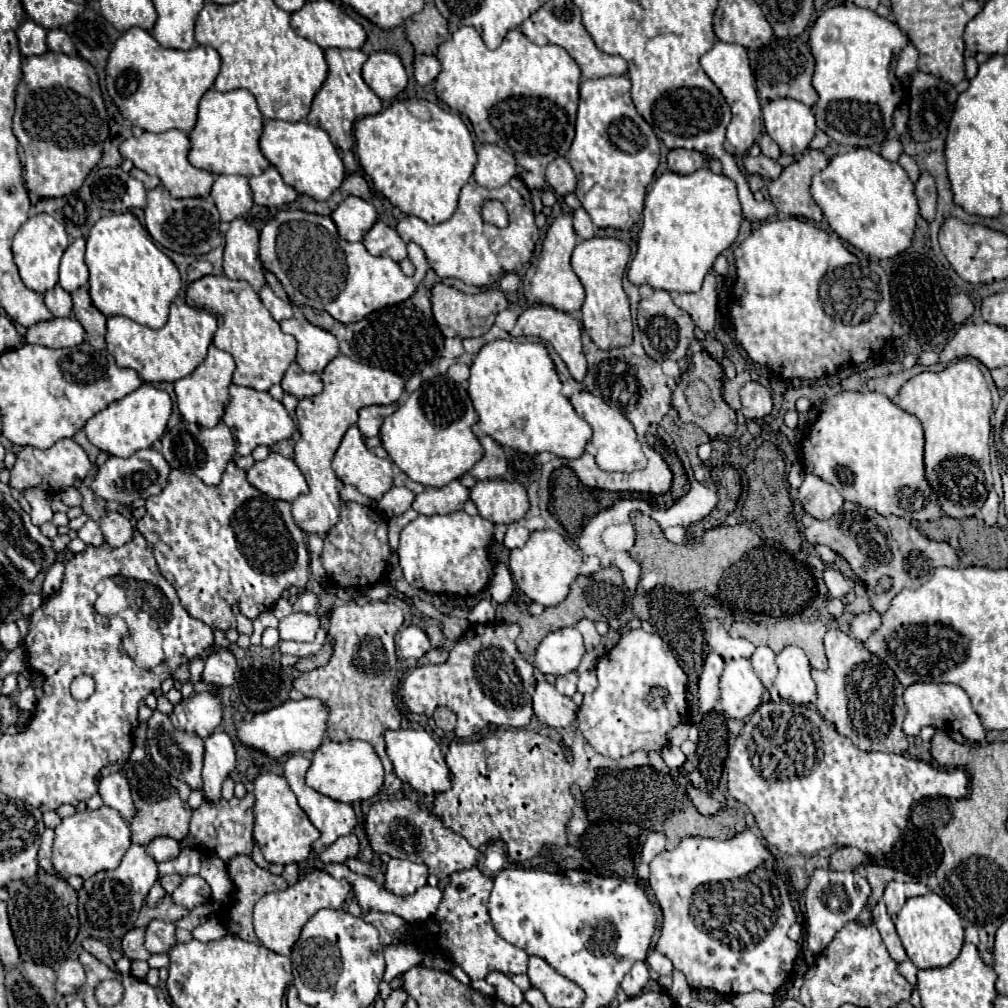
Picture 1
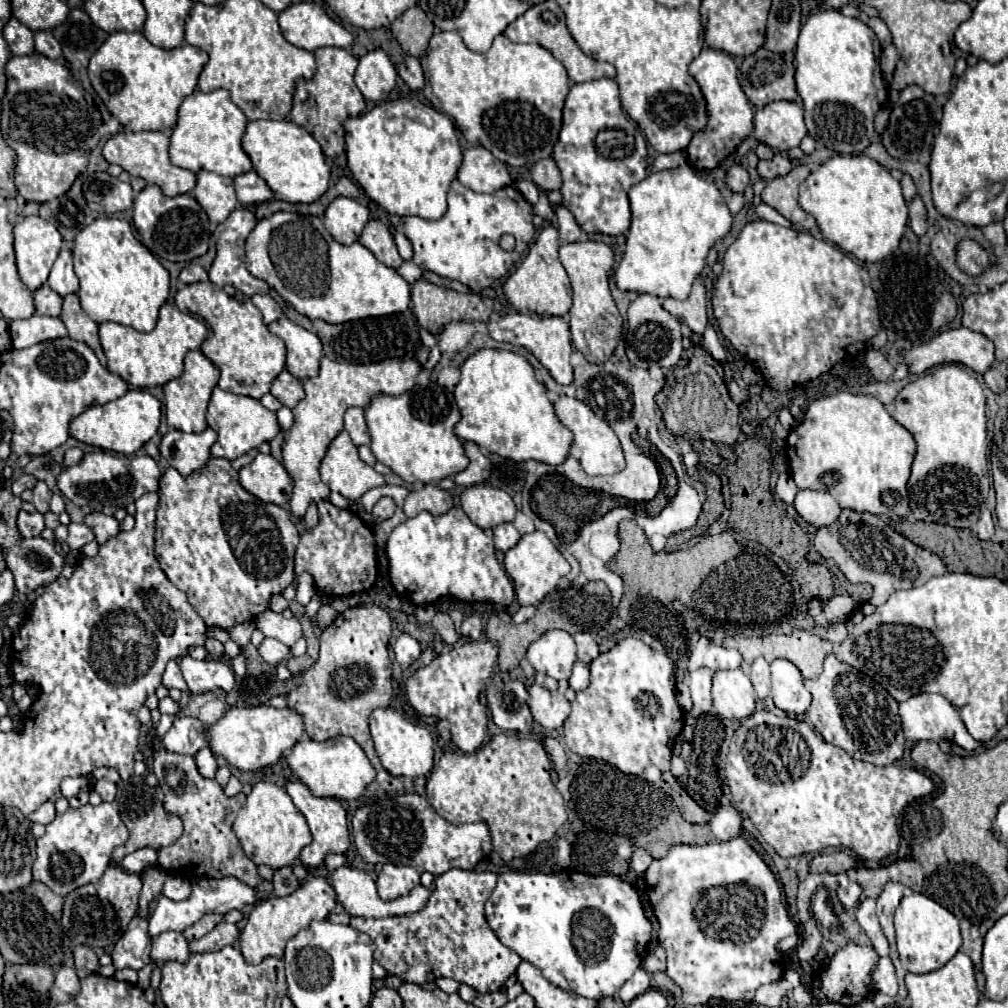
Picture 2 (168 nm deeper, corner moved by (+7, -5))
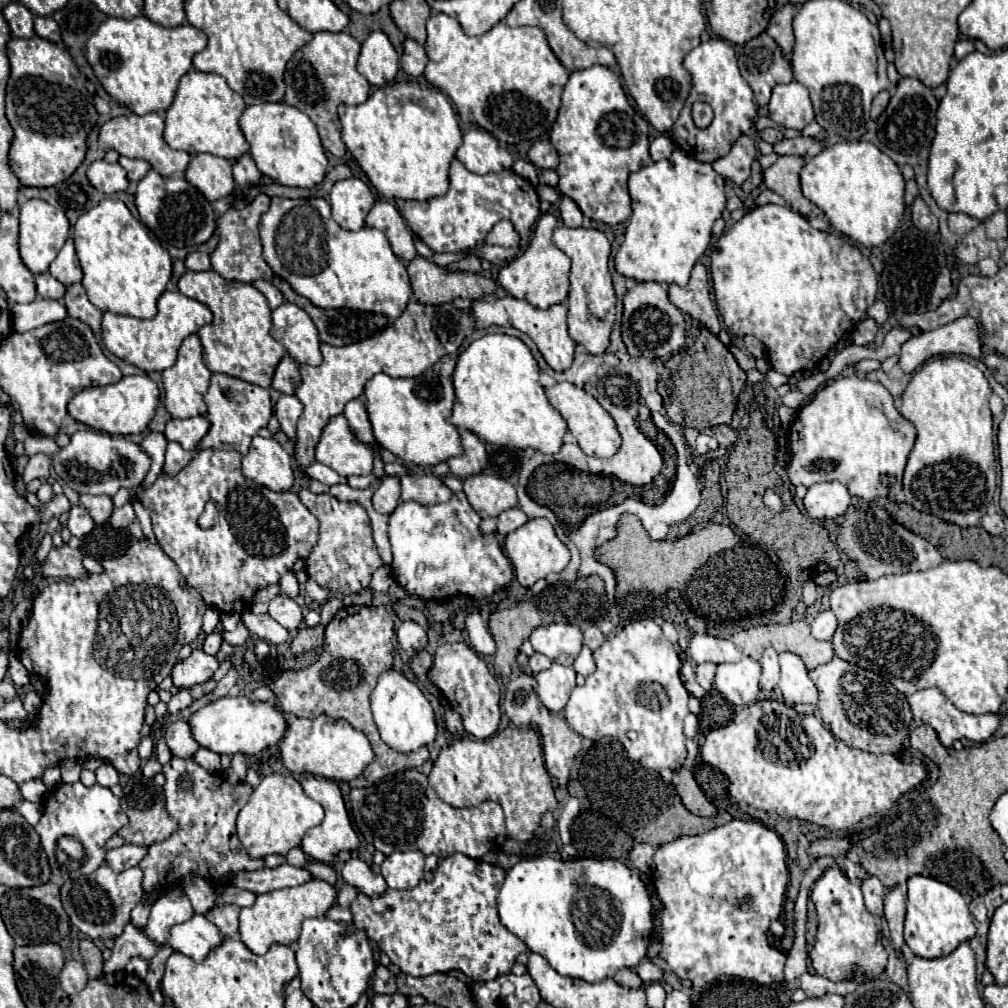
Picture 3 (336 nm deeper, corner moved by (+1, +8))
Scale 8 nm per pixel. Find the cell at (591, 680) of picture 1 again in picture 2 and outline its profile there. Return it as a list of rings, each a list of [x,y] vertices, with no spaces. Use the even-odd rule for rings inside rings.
[[[577,661],[573,667],[573,675],[569,677],[569,687],[575,691],[583,691],[589,687],[589,667],[585,667],[581,661]]]

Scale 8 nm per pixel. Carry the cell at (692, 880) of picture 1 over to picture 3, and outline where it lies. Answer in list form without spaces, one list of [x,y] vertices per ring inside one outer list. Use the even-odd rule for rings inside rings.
[[[731,820],[723,826],[717,826],[709,832],[703,832],[703,834],[697,834],[697,836],[681,836],[669,844],[663,844],[657,848],[655,852],[655,888],[657,888],[657,896],[659,900],[663,902],[663,914],[661,914],[661,952],[659,956],[663,960],[669,960],[669,968],[673,972],[677,972],[677,976],[685,976],[693,982],[693,986],[705,986],[709,982],[713,982],[717,976],[739,976],[739,978],[747,978],[747,980],[753,980],[753,982],[759,982],[759,984],[773,984],[773,982],[783,982],[783,968],[787,956],[781,950],[769,946],[767,942],[767,930],[769,930],[769,922],[771,918],[779,918],[781,910],[783,910],[783,896],[785,896],[785,890],[787,890],[787,884],[789,884],[789,870],[787,870],[787,854],[785,854],[785,844],[781,840],[781,836],[759,824],[759,822],[753,822],[753,820]],[[769,866],[785,866],[785,872],[777,872],[775,870],[769,870]]]

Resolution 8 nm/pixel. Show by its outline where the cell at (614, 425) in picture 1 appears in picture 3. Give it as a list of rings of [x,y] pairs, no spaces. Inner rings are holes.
[[[559,382],[551,388],[545,388],[547,400],[549,404],[565,418],[567,422],[567,430],[577,438],[579,448],[587,454],[587,456],[597,456],[597,458],[605,458],[615,454],[615,450],[619,450],[619,432],[617,426],[613,422],[613,418],[607,414],[607,410],[585,390],[577,388],[571,382]]]

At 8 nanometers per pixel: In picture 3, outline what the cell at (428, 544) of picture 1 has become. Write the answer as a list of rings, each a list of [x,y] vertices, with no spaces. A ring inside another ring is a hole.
[[[455,492],[449,502],[435,506],[401,502],[389,516],[389,542],[393,550],[391,572],[395,582],[407,594],[423,600],[445,600],[455,594],[489,598],[493,592],[507,588],[513,580],[511,562],[501,552],[493,534],[481,534],[479,522],[481,518],[463,492]]]

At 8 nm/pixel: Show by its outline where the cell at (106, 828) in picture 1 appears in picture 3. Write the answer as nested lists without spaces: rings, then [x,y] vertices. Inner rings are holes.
[[[81,782],[75,784],[59,784],[53,788],[43,800],[43,816],[35,826],[35,832],[41,836],[41,846],[47,852],[51,862],[51,872],[57,880],[77,878],[79,874],[91,874],[105,862],[105,842],[123,826],[127,824],[127,816],[121,808],[119,798],[99,784],[83,786]],[[59,838],[73,838],[83,846],[83,856],[71,858],[59,846]]]

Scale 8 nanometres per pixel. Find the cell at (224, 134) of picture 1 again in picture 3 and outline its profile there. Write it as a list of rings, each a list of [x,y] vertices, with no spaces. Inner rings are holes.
[[[191,68],[177,86],[175,100],[165,112],[163,138],[173,150],[185,150],[189,154],[209,152],[235,162],[239,154],[249,150],[247,140],[239,128],[239,116],[245,110],[243,98],[233,92],[225,78],[219,74],[205,74]]]

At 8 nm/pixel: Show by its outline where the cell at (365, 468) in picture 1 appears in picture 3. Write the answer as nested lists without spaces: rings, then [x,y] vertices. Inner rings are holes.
[[[343,414],[329,418],[315,446],[315,458],[339,476],[367,476],[373,472],[371,448],[351,434]]]

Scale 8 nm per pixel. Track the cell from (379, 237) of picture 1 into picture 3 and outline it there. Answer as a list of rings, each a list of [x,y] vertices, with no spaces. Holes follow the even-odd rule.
[[[385,200],[375,202],[371,212],[367,214],[367,226],[381,230],[393,248],[393,254],[401,258],[403,262],[409,262],[417,256],[417,250],[413,246],[413,232],[397,212],[397,208]]]

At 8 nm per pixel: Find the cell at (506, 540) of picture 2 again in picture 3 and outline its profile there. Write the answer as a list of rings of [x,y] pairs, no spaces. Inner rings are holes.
[[[519,508],[505,510],[503,514],[497,516],[497,532],[499,532],[501,536],[505,536],[505,534],[509,534],[511,530],[523,526],[527,520],[529,520],[527,514],[523,514]]]

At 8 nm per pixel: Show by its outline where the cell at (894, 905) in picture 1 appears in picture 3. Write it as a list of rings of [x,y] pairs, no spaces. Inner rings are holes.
[[[895,886],[887,892],[885,896],[885,918],[889,922],[889,938],[891,938],[891,946],[895,948],[897,954],[901,954],[903,948],[903,920],[905,920],[905,904],[907,904],[907,896],[905,892]]]

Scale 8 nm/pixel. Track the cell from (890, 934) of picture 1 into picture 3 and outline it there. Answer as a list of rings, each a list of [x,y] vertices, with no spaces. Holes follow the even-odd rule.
[[[865,876],[861,882],[861,890],[865,896],[865,906],[871,910],[871,914],[879,918],[883,914],[883,898],[887,888],[879,882],[877,876]]]

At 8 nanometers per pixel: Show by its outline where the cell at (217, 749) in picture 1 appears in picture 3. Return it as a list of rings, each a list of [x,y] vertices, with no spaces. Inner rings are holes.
[[[199,748],[199,750],[195,752],[193,760],[195,760],[199,766],[203,766],[205,770],[213,772],[213,774],[219,774],[219,772],[221,772],[219,754],[215,754],[215,752],[211,752],[211,750],[203,750],[203,748]]]

